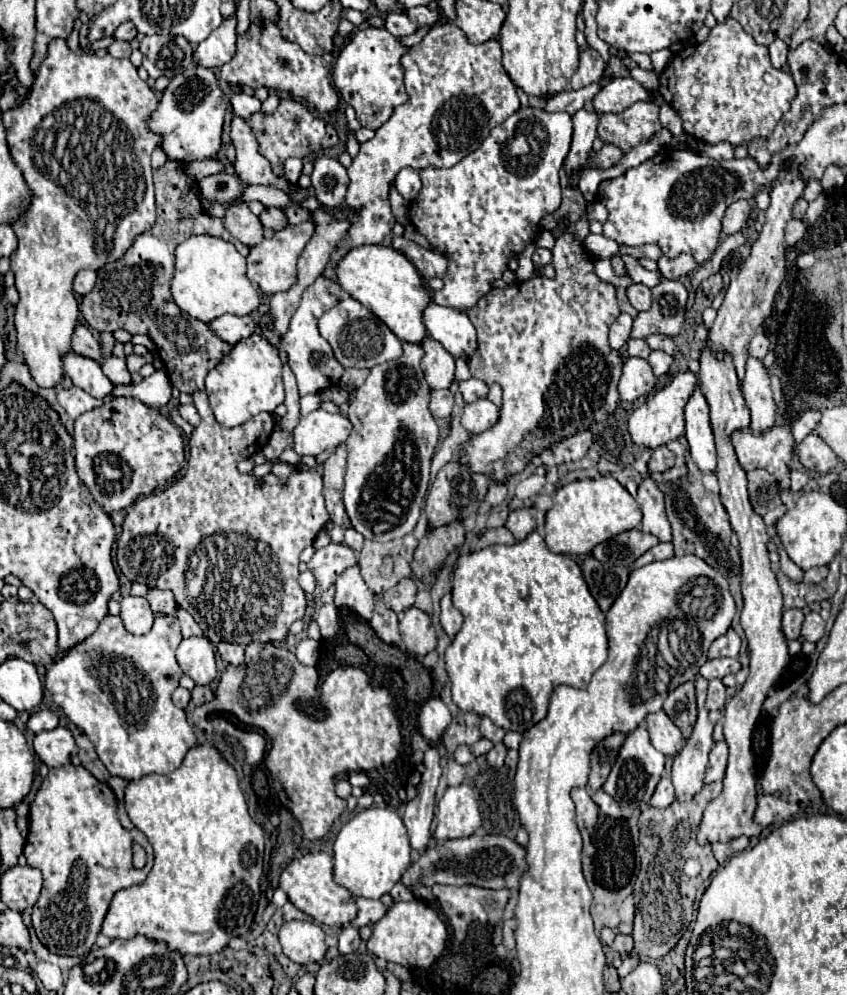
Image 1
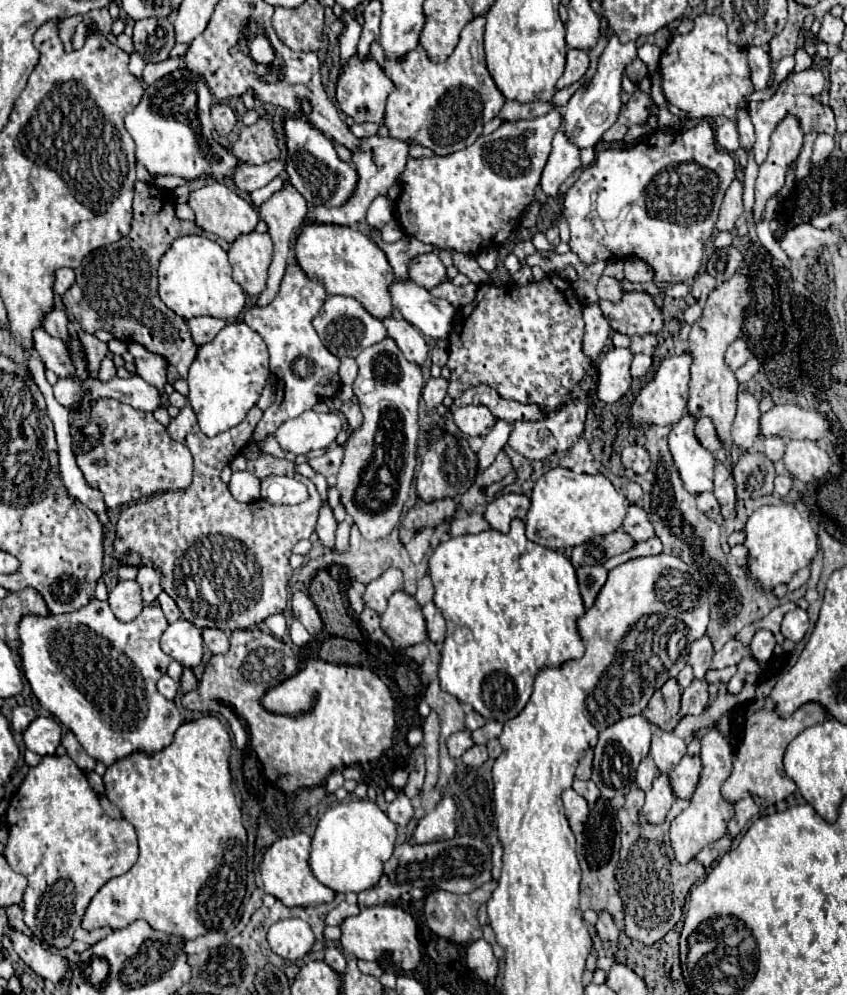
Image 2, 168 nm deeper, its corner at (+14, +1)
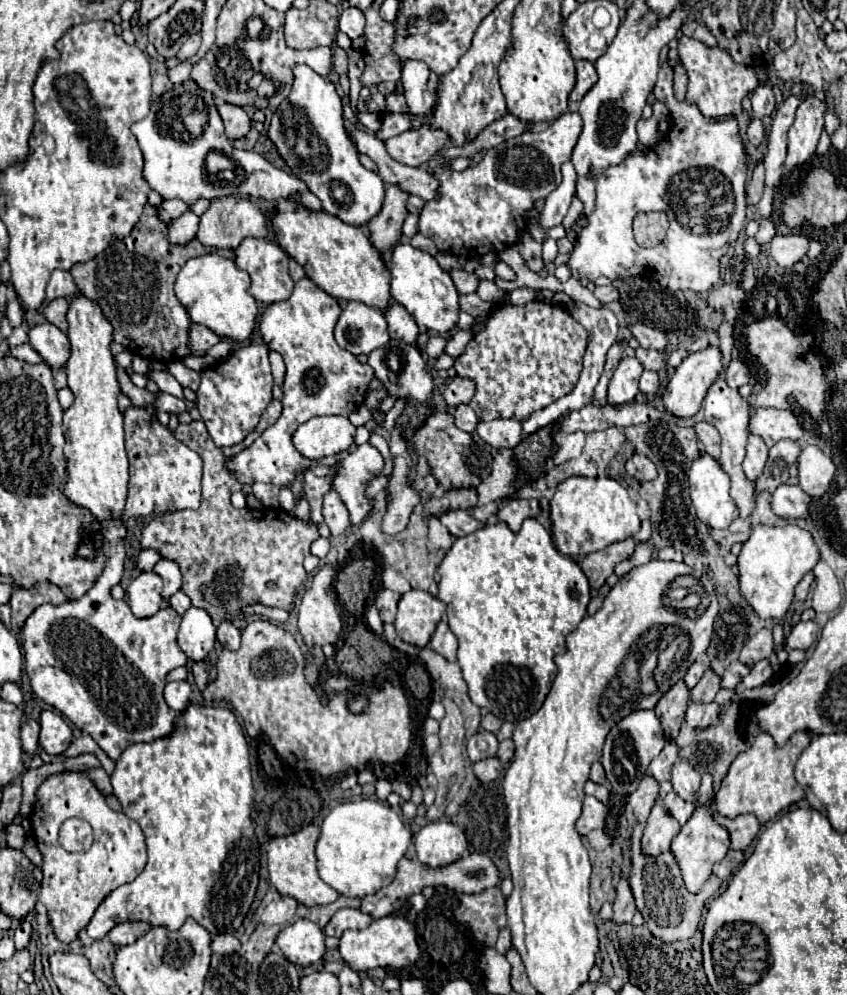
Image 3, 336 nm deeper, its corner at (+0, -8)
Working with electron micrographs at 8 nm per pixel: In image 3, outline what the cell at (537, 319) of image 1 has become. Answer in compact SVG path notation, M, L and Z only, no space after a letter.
M539 300L525 306L501 304L489 314L487 326L465 346L453 368L459 376L475 380L477 392L469 406L479 420L523 420L575 388L585 346L587 330L565 308Z

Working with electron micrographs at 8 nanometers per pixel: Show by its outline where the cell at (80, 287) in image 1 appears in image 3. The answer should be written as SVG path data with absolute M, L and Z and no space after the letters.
M55 270L49 278L49 284L47 284L47 302L63 296L63 298L71 298L73 294L77 292L77 286L71 278L71 274L67 270Z

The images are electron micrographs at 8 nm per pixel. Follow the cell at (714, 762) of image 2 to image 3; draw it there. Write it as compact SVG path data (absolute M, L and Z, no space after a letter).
M697 806L693 816L687 820L685 826L681 826L679 834L671 842L671 854L675 856L683 882L691 894L697 894L703 888L703 884L713 874L713 864L721 862L725 858L727 850L729 850L729 834L723 826L719 826L713 820L711 806Z

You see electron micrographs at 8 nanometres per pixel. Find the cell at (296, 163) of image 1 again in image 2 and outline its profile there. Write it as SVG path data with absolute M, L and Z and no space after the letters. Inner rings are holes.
M177 69L175 73L165 75L157 83L149 85L145 89L141 103L125 117L125 127L137 145L137 161L143 163L151 175L179 175L185 179L197 179L201 173L207 173L211 177L231 177L235 185L247 193L265 187L271 179L275 179L285 169L285 165L279 159L267 161L263 165L247 165L237 157L229 157L229 153L211 139L213 123L209 109L211 109L209 89L201 81L201 77L193 77L189 69ZM193 91L197 93L191 95ZM173 99L175 101L179 99L183 103L197 99L195 107L197 107L199 129L191 125L189 117L183 111L179 115L171 113ZM199 137L205 141L205 145L199 143Z

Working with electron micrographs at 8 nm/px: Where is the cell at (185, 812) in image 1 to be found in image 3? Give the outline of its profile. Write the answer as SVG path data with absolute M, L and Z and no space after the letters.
M189 704L181 716L177 718L175 722L175 730L167 736L167 738L157 738L155 742L137 742L137 744L131 744L127 746L127 750L121 754L121 758L117 760L117 766L115 766L115 772L111 774L111 784L113 784L113 794L117 796L119 804L121 804L121 810L123 814L127 814L129 818L133 818L143 834L145 834L145 844L147 844L147 866L143 868L143 872L129 884L123 884L119 888L115 888L101 904L99 908L95 910L91 922L87 924L87 934L93 938L93 940L101 940L107 936L107 932L117 926L119 922L127 922L127 920L145 920L153 926L167 926L169 930L179 930L181 924L185 922L185 918L195 918L201 926L205 926L213 936L215 934L233 934L251 902L253 902L253 896L255 896L255 890L257 890L257 882L259 882L259 844L257 844L257 838L253 834L253 822L251 822L251 808L253 808L253 796L255 796L255 790L253 790L253 780L251 780L251 770L249 770L249 748L247 748L247 740L243 736L243 728L239 726L235 714L227 708L213 708L213 706L199 706L199 704Z

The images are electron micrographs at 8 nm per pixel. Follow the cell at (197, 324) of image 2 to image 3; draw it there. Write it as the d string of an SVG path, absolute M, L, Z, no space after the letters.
M191 324L191 330L189 330L189 346L191 346L191 354L193 356L203 356L207 354L207 350L217 344L221 338L211 332L209 328L201 326L201 324Z

